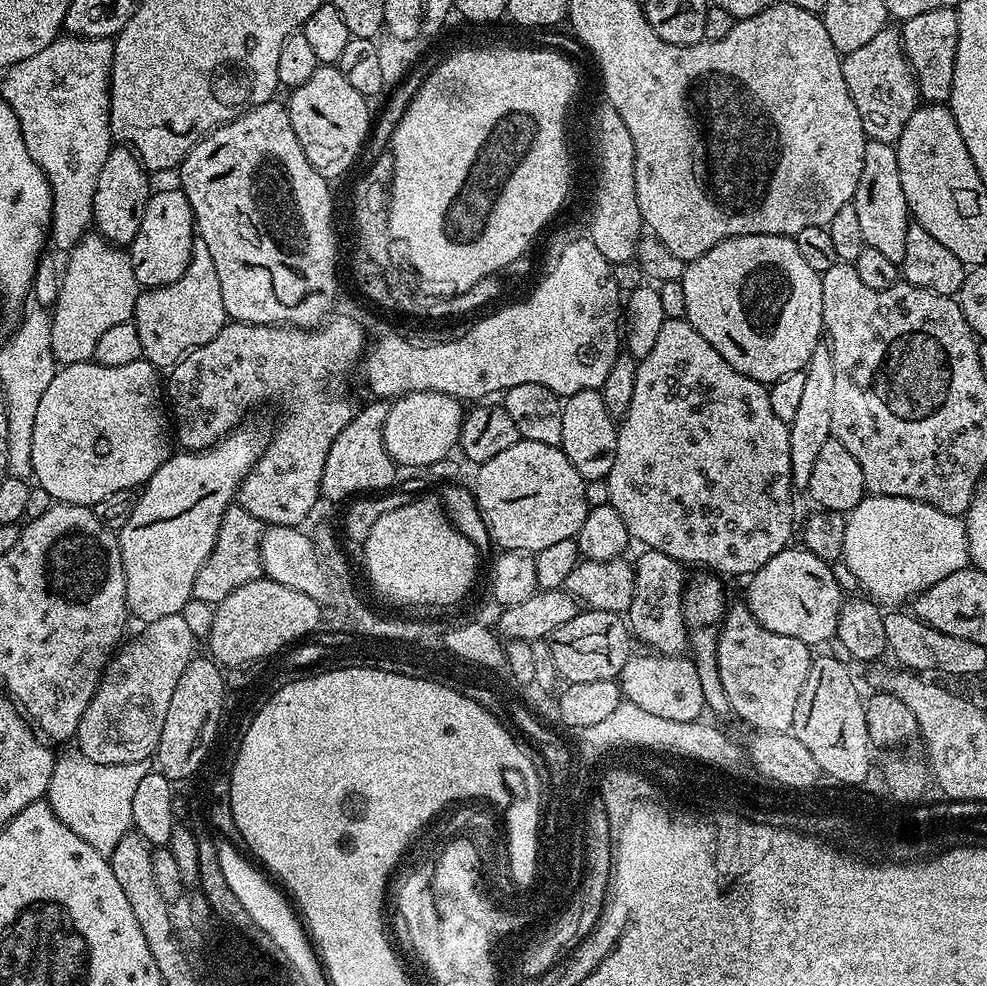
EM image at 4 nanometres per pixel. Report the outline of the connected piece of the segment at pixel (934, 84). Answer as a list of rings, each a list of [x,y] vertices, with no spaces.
[[[956,8],[926,10],[926,14],[914,14],[914,18],[903,21],[899,29],[904,53],[916,76],[916,85],[921,101],[930,104],[944,104],[951,101],[954,66],[960,33],[960,13]]]

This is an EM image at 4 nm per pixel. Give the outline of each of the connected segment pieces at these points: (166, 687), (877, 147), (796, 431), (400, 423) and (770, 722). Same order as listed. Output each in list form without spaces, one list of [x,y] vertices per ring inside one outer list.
[[[181,613],[149,621],[143,628],[134,640],[120,646],[104,668],[99,690],[74,737],[86,758],[103,765],[130,765],[155,755],[174,689],[194,657],[196,637]]]
[[[869,140],[866,158],[862,158],[862,178],[858,178],[858,190],[854,190],[851,204],[858,213],[865,248],[878,250],[898,266],[906,258],[906,230],[910,213],[906,194],[902,194],[902,178],[898,178],[898,154],[893,145]]]
[[[827,343],[814,346],[814,354],[810,354],[810,362],[804,367],[806,382],[802,399],[798,405],[798,414],[788,423],[790,434],[790,470],[792,471],[792,487],[796,490],[807,489],[810,474],[814,471],[814,461],[822,451],[822,446],[833,439],[832,419],[834,418],[834,358]]]
[[[407,392],[404,396],[395,397],[388,405],[386,426],[384,427],[384,445],[390,458],[401,469],[424,468],[431,469],[432,464],[440,459],[446,459],[460,442],[460,427],[464,425],[466,412],[461,401],[441,392]]]
[[[734,603],[724,613],[717,642],[718,674],[729,699],[731,715],[745,720],[756,732],[791,732],[798,694],[806,686],[806,674],[814,652],[798,638],[774,634],[752,616],[747,603]]]

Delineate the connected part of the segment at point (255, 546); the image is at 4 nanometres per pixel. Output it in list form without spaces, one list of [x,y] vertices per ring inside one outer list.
[[[233,502],[226,514],[222,514],[218,538],[214,542],[214,550],[210,550],[210,558],[206,558],[202,570],[198,570],[198,578],[194,578],[192,598],[215,606],[234,594],[238,586],[246,586],[246,582],[261,579],[260,543],[265,527],[261,520],[250,514],[250,510]]]

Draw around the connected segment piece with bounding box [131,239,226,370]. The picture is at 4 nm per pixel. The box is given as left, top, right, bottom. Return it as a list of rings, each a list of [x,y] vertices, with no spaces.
[[[197,239],[193,244],[192,257],[182,278],[160,288],[141,291],[132,311],[131,323],[138,330],[143,359],[158,370],[171,370],[182,357],[210,342],[210,338],[224,328],[226,317],[222,306],[222,286],[218,286],[218,270],[214,270],[214,258],[210,258],[206,242]]]

